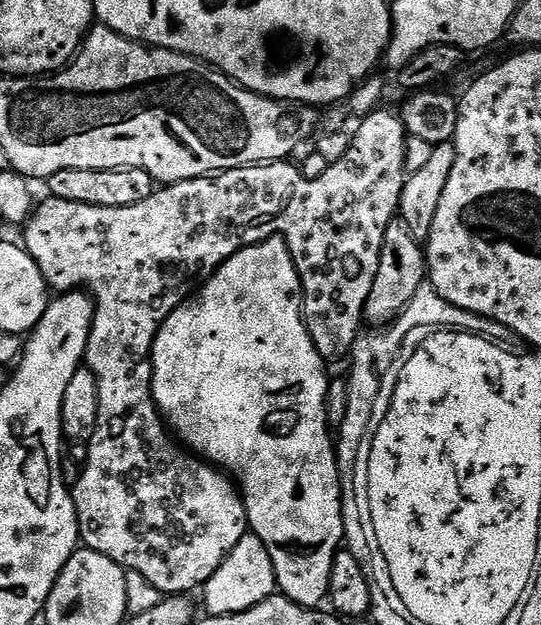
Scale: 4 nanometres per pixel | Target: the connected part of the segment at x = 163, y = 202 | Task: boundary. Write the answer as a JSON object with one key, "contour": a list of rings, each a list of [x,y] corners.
{"contour":[[[376,109],[370,114],[362,116],[360,125],[351,135],[351,144],[345,153],[335,163],[327,164],[325,173],[318,177],[317,181],[305,181],[301,177],[298,166],[291,161],[277,163],[265,163],[258,167],[238,167],[232,171],[220,171],[210,177],[201,179],[186,179],[180,183],[169,183],[160,186],[145,201],[137,201],[137,205],[129,205],[121,209],[105,209],[97,205],[81,205],[77,201],[61,201],[60,199],[44,198],[44,203],[32,210],[25,226],[22,228],[22,246],[37,261],[37,269],[41,269],[43,279],[48,288],[55,293],[66,293],[86,289],[94,304],[95,316],[91,322],[91,332],[87,338],[87,353],[85,365],[91,371],[97,385],[97,425],[89,435],[87,462],[82,464],[81,474],[77,485],[73,489],[75,500],[75,512],[79,518],[79,537],[82,546],[89,551],[96,551],[123,568],[124,571],[136,571],[149,581],[164,596],[187,595],[191,590],[202,588],[203,584],[217,573],[217,569],[229,557],[233,545],[241,541],[243,535],[248,534],[247,510],[243,504],[243,496],[236,484],[222,470],[216,469],[212,464],[188,453],[172,436],[165,426],[165,420],[159,414],[159,408],[155,405],[155,398],[151,392],[151,346],[155,344],[155,334],[158,333],[161,324],[167,320],[169,313],[177,309],[184,299],[192,294],[191,283],[198,284],[205,281],[212,273],[223,264],[233,253],[237,253],[242,247],[252,247],[255,243],[263,243],[272,235],[282,235],[291,250],[291,256],[295,262],[295,268],[299,274],[299,280],[303,286],[303,323],[307,326],[309,337],[313,345],[319,350],[324,360],[339,359],[348,354],[354,348],[356,339],[360,338],[359,326],[364,326],[365,301],[369,297],[369,289],[373,289],[373,277],[377,277],[377,265],[381,257],[381,241],[385,237],[385,229],[396,218],[399,210],[399,198],[402,195],[405,172],[403,170],[403,157],[407,144],[407,130],[403,128],[403,120],[398,114],[391,111]]]}

